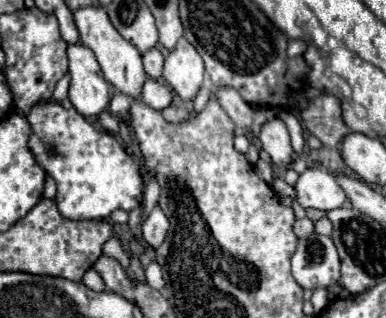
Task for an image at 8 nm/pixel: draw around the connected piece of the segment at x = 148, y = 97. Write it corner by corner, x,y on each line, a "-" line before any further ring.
148,79
144,83
144,91
142,91
142,101
146,105
152,105
152,109
162,111
164,107
168,107
174,99
174,91
168,83
164,81
156,81
156,79

